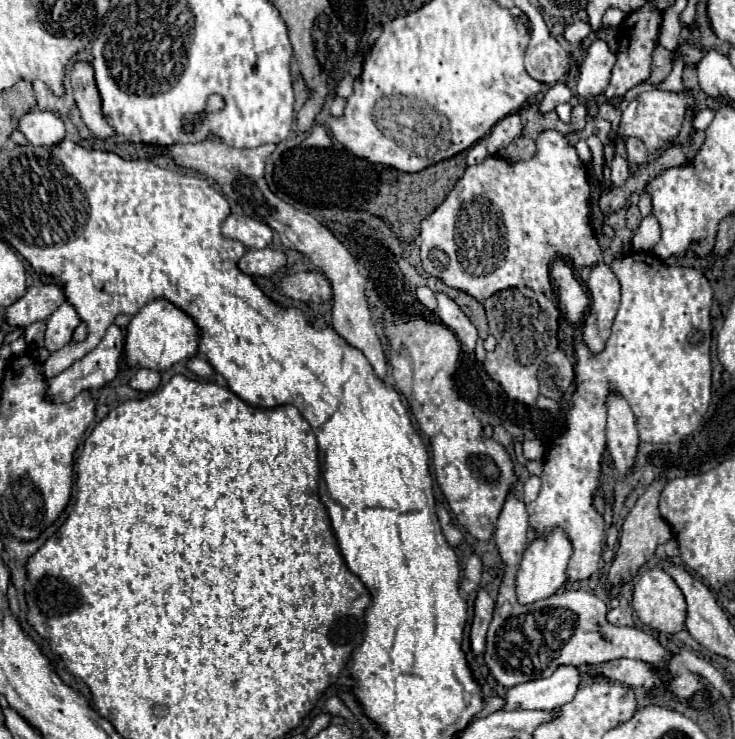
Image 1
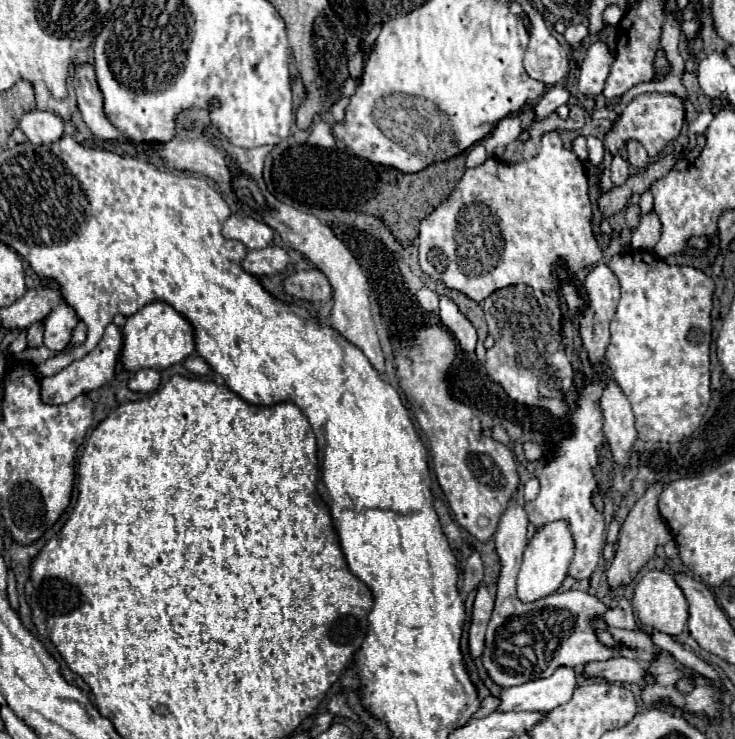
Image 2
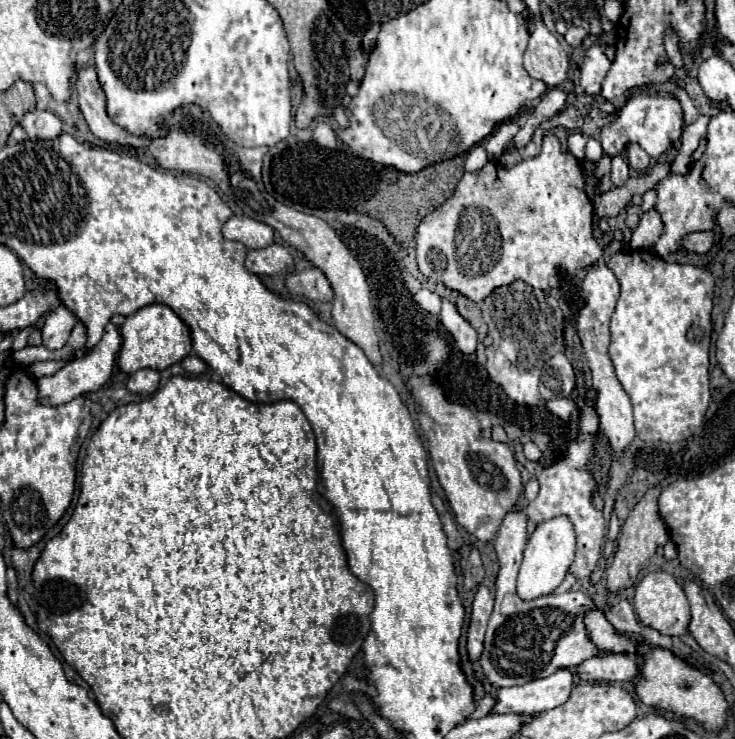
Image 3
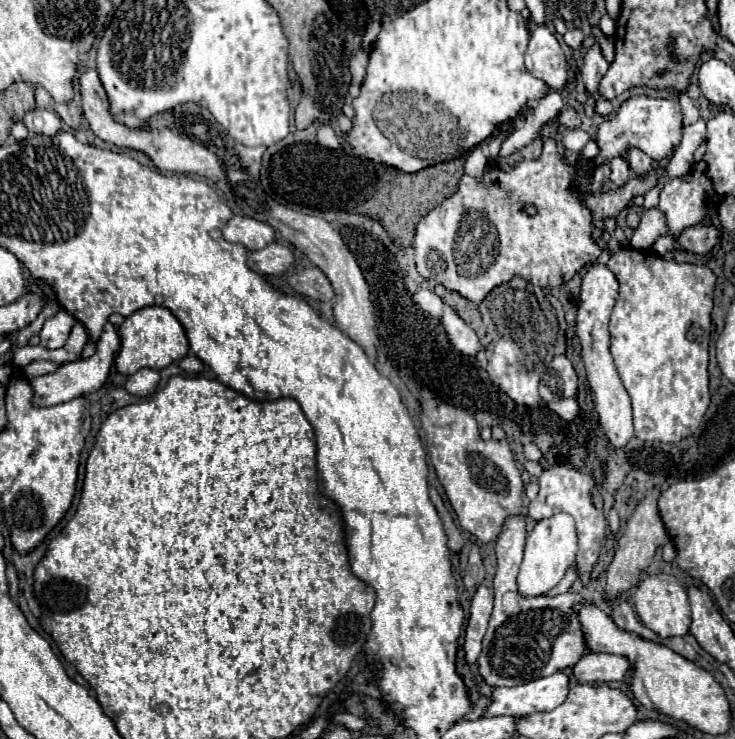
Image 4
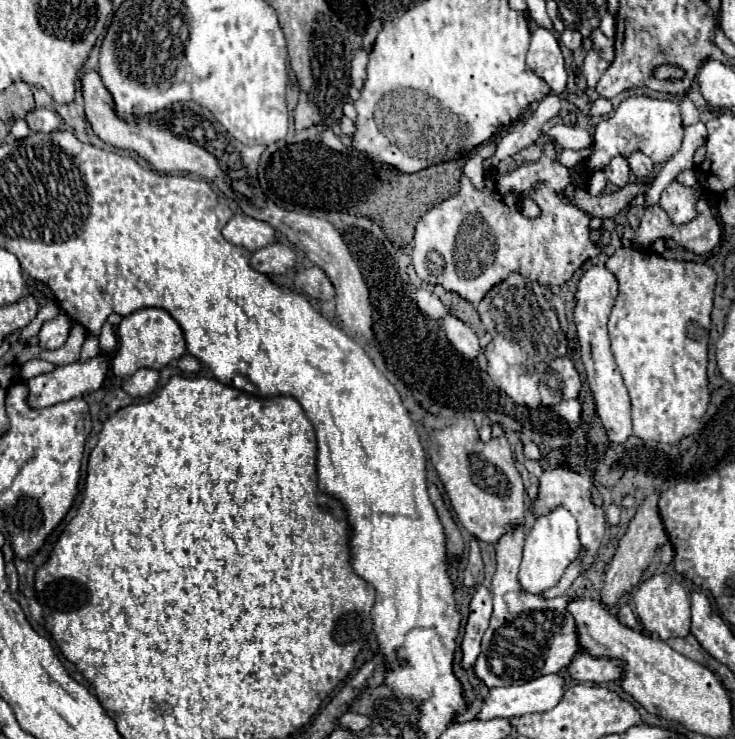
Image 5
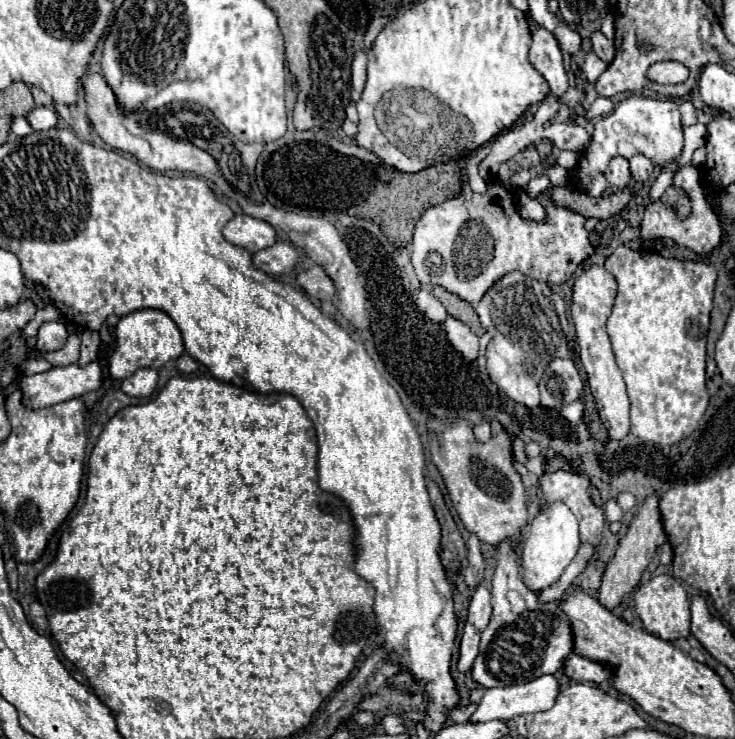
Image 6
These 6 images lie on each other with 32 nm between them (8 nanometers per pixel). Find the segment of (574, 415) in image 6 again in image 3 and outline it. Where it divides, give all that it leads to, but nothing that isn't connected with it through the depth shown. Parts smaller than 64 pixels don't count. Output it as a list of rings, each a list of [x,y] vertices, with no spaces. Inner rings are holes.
[[[554,398],[554,400],[548,400],[548,402],[544,400],[544,406],[552,414],[556,414],[560,418],[566,418],[566,420],[571,419],[578,410],[576,403],[568,400],[568,398]]]

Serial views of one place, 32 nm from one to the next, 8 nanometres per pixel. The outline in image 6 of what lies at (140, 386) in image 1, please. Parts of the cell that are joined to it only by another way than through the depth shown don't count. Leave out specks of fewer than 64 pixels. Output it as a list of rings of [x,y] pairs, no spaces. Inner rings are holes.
[[[140,368],[122,382],[122,390],[128,396],[146,398],[156,390],[156,382],[158,382],[158,372],[154,368]]]

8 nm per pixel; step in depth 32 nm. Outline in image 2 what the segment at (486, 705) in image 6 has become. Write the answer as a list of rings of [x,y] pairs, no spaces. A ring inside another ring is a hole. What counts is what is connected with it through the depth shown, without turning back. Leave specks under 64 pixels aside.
[[[558,668],[550,678],[530,680],[522,686],[504,688],[500,694],[502,712],[512,710],[536,710],[550,712],[556,706],[566,704],[576,690],[576,672],[572,668]]]

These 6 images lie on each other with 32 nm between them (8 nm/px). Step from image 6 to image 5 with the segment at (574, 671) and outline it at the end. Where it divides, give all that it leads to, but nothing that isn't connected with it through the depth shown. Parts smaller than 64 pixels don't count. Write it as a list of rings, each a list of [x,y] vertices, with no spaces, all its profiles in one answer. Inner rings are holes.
[[[582,652],[568,666],[568,672],[578,682],[602,684],[602,682],[610,682],[610,680],[620,680],[624,674],[624,662],[618,658],[588,656],[586,652]]]

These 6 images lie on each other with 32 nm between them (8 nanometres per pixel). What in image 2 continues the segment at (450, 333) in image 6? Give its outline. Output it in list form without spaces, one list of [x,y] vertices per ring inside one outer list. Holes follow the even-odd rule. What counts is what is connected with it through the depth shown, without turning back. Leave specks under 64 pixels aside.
[[[440,296],[440,320],[442,324],[454,334],[456,342],[460,344],[460,348],[464,352],[474,352],[476,348],[476,328],[472,326],[472,322],[456,308],[456,304],[452,300],[448,300],[446,296]]]

